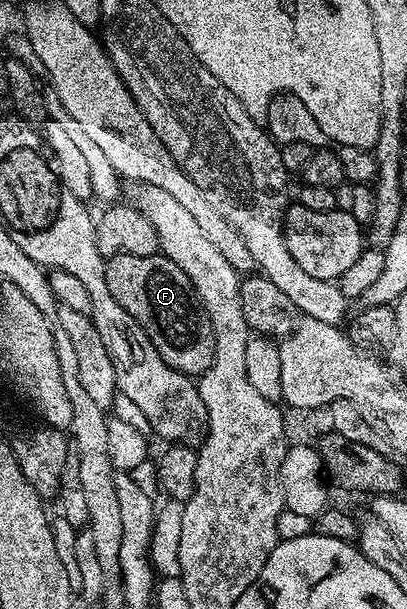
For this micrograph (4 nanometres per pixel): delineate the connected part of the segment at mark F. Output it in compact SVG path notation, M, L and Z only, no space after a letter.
M160 253L147 257L111 255L105 259L105 276L111 297L139 321L168 367L190 377L199 377L209 368L215 357L215 333L187 273L175 261Z

